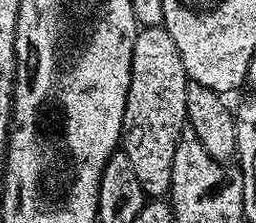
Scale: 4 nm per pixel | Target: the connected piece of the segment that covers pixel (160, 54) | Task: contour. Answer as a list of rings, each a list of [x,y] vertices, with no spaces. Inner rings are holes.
[[[163,25],[146,26],[137,33],[132,49],[130,88],[126,96],[122,153],[130,156],[130,164],[142,184],[145,195],[160,200],[171,191],[174,152],[180,143],[180,131],[188,121],[186,92],[189,76],[182,64],[178,44],[170,40]]]

